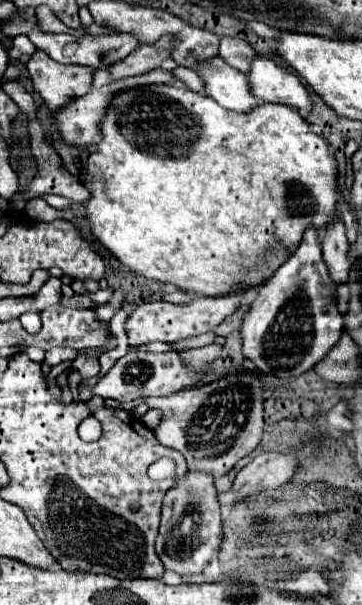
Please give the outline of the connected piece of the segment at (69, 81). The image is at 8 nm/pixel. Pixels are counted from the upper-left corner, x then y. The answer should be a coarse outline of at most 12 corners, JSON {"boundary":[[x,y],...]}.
{"boundary":[[35,50],[33,88],[49,110],[89,92],[93,68],[59,64]]}

